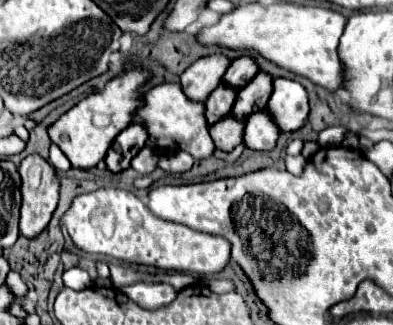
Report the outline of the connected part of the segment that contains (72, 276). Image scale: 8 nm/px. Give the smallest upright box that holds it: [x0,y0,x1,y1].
[62,267,92,291]

